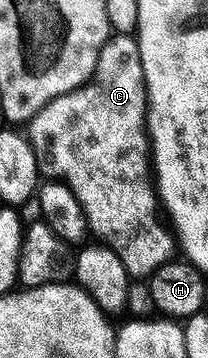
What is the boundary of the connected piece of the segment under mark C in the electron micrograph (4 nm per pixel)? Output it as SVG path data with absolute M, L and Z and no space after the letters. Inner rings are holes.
M113 33L105 42L103 51L99 51L99 63L93 76L75 91L53 99L33 117L27 123L27 136L35 151L38 174L45 179L60 181L75 199L79 199L79 207L83 207L87 215L90 234L119 255L130 278L147 279L159 267L174 260L175 234L163 220L153 175L143 59L139 55L136 36Z

